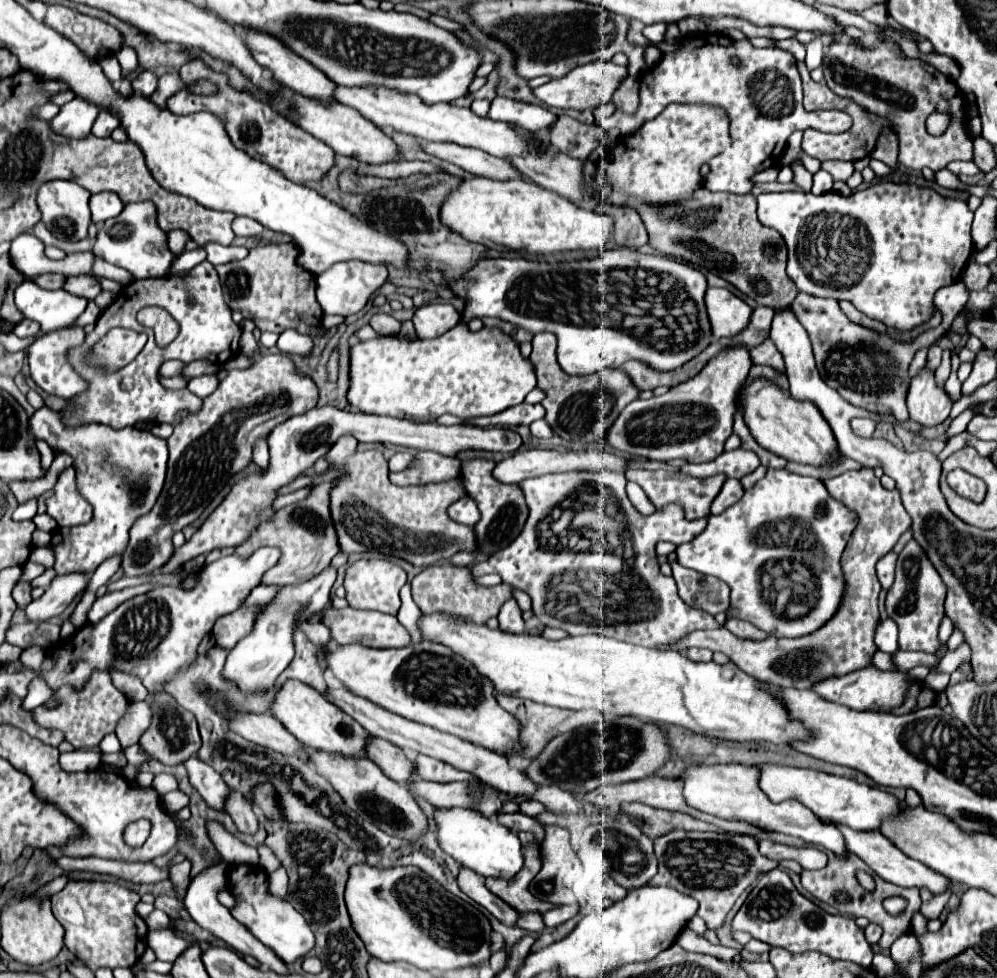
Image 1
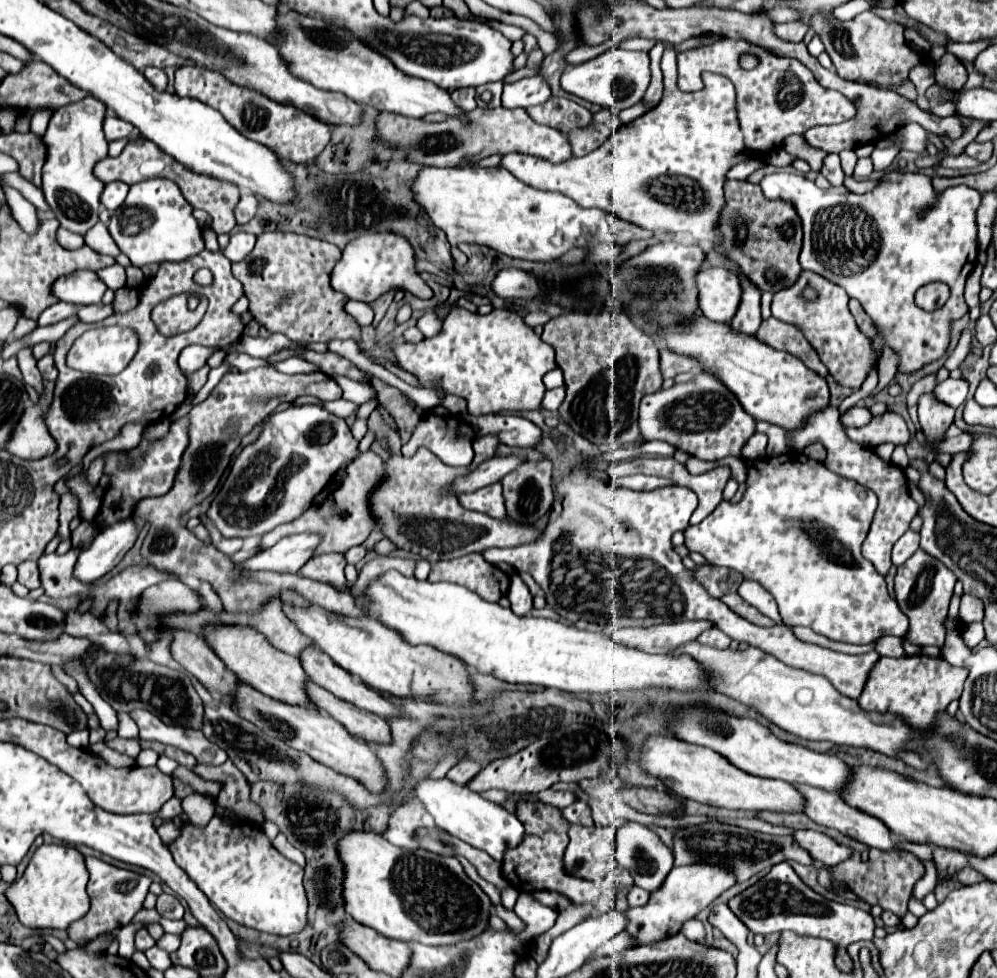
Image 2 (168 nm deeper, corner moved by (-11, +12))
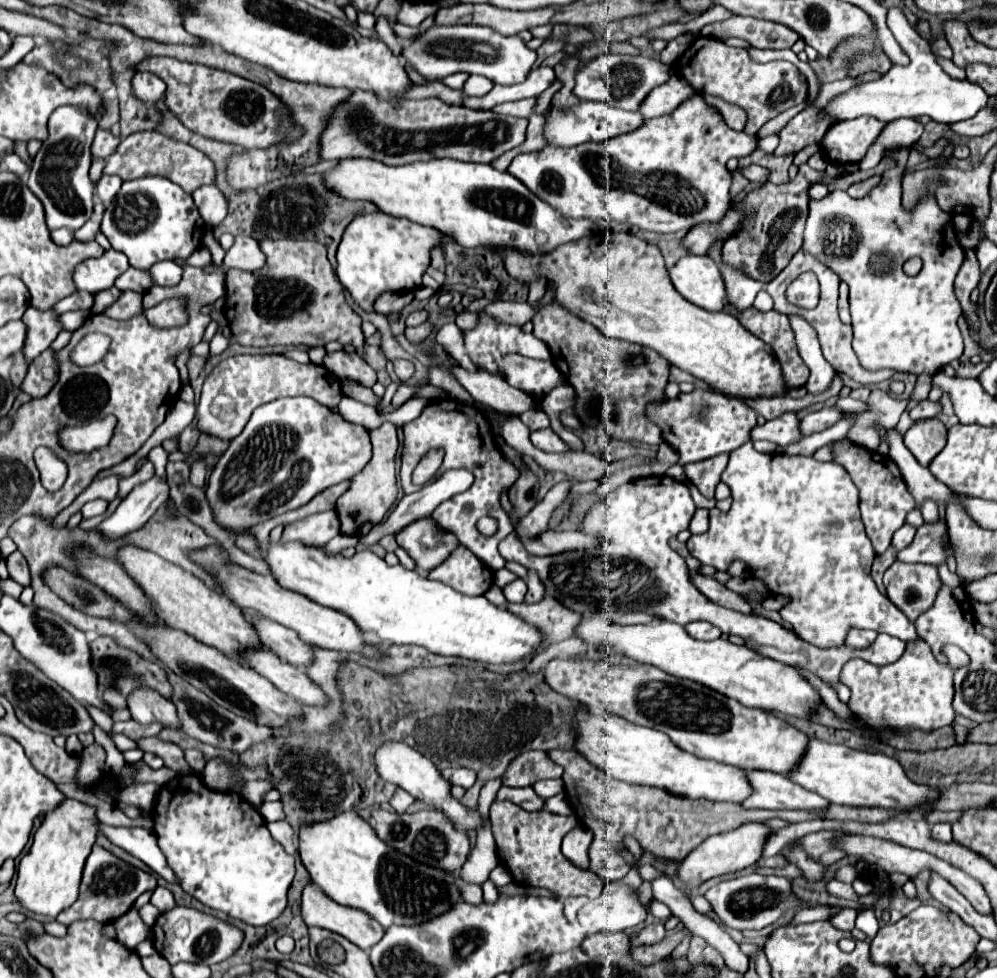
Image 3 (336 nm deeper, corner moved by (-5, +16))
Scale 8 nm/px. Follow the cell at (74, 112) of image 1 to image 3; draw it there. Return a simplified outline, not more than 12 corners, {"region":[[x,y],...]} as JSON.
{"region":[[61,106],[37,152],[29,188],[49,230],[93,214],[97,120]]}

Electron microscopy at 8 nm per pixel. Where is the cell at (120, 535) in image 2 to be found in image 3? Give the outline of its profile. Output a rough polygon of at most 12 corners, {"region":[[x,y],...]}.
{"region":[[165,478],[137,484],[99,524],[107,538],[139,530],[169,498]]}

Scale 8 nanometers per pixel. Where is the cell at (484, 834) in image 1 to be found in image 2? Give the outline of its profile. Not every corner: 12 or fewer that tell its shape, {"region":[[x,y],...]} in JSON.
{"region":[[447,778],[417,796],[441,830],[501,860],[523,824]]}

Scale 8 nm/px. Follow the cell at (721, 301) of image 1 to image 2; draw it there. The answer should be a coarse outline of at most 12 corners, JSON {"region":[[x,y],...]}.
{"region":[[725,268],[697,276],[701,312],[729,324],[743,294]]}

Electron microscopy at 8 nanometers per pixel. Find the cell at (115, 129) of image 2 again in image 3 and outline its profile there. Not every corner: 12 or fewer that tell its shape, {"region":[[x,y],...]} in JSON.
{"region":[[97,130],[95,158],[107,160],[117,150],[119,138],[109,130]]}

